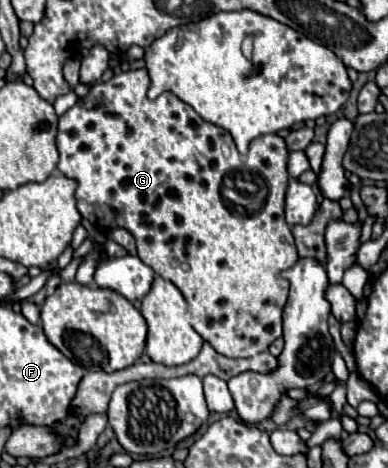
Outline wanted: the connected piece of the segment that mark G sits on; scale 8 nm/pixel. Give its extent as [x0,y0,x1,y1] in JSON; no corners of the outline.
[56,69,298,357]

